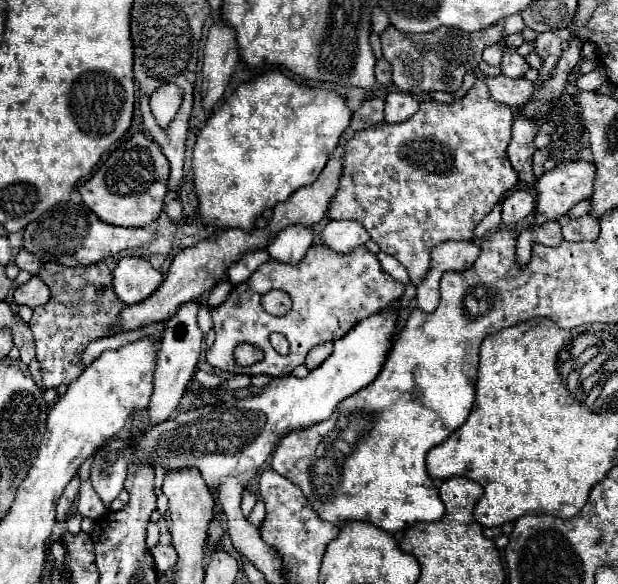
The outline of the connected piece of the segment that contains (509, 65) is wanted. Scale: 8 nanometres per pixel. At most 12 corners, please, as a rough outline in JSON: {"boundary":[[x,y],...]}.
{"boundary":[[506,46],[500,64],[502,74],[520,78],[530,68],[516,48]]}

